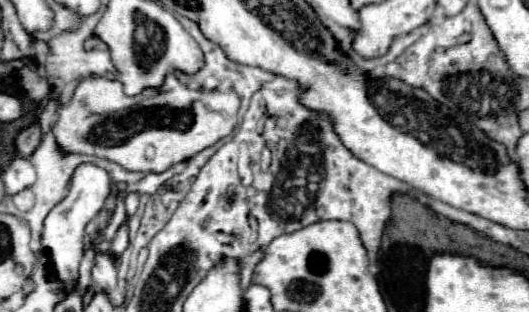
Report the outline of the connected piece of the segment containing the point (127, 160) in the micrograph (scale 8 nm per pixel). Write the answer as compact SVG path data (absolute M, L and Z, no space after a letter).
M174 74L166 78L162 90L144 90L134 98L122 92L118 80L90 76L78 84L70 106L60 108L54 136L68 152L106 158L128 172L160 174L228 136L236 126L238 108L240 98L234 90L208 94L190 90Z

